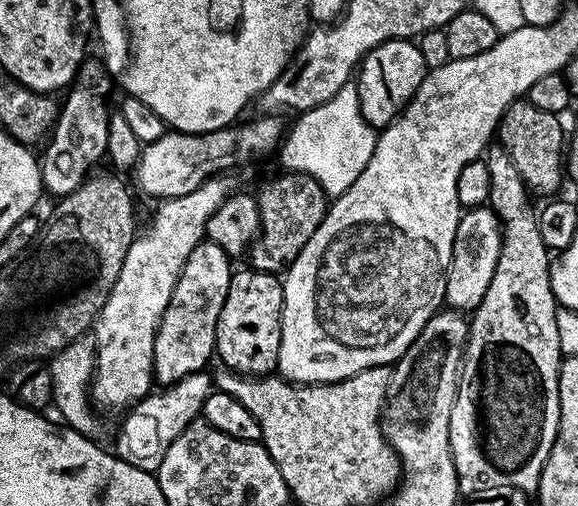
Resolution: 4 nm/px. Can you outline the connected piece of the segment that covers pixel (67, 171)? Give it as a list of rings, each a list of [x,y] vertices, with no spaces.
[[[87,58],[79,66],[79,75],[66,89],[67,101],[58,109],[53,131],[46,141],[47,157],[41,160],[44,189],[55,187],[56,197],[62,198],[75,192],[77,186],[81,186],[96,167],[94,164],[102,156],[108,155],[111,142],[109,126],[113,115],[112,109],[107,109],[107,95],[111,92],[110,78],[102,59]]]

